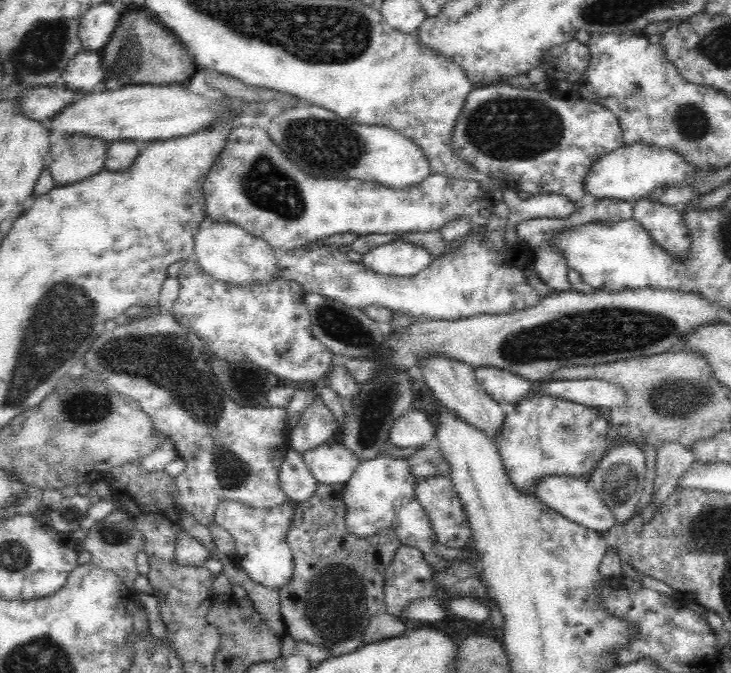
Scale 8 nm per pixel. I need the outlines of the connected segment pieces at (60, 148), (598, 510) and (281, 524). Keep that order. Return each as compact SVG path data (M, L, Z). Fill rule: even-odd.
M62 135L59 138L53 138L50 144L52 163L48 169L54 179L54 186L69 185L98 174L98 172L104 169L103 165L104 160L106 160L108 146L108 141L92 136Z
M546 476L546 478L542 478L538 482L533 492L535 492L534 498L538 502L542 502L546 507L565 516L568 520L574 521L600 534L616 525L612 509L602 501L601 496L599 496L597 490L592 488L587 478Z
M224 500L218 504L216 512L214 512L213 522L216 522L218 526L222 526L226 532L232 535L232 538L234 538L236 542L236 552L233 561L237 567L242 567L244 572L252 578L256 584L262 584L262 586L268 589L278 590L282 588L282 586L286 586L286 584L290 582L290 578L292 578L294 558L288 546L286 536L293 521L293 506L291 502L287 502L274 508L252 508L250 506L246 507L246 504Z

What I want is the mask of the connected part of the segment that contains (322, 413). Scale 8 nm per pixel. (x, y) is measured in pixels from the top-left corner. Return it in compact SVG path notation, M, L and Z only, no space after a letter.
M321 384L315 386L314 391L317 397L301 414L297 426L290 434L290 449L302 456L334 438L336 430L340 428L336 416L320 399Z

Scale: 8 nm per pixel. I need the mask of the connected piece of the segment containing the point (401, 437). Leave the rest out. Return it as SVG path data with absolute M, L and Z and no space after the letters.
M406 412L404 416L394 421L389 433L389 441L398 447L422 448L436 436L437 428L434 427L430 416L424 412Z

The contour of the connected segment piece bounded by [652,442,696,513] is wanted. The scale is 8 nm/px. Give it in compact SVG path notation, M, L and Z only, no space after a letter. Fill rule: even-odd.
M678 442L664 444L656 448L656 477L654 478L654 513L676 490L678 478L696 463L690 449Z

